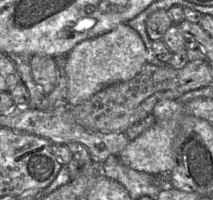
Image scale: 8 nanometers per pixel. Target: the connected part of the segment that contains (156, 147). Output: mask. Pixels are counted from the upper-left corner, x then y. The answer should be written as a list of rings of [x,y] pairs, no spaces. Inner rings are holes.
[[[179,119],[155,120],[150,128],[128,143],[117,155],[118,160],[149,174],[171,173],[174,168],[172,145],[180,126]]]

